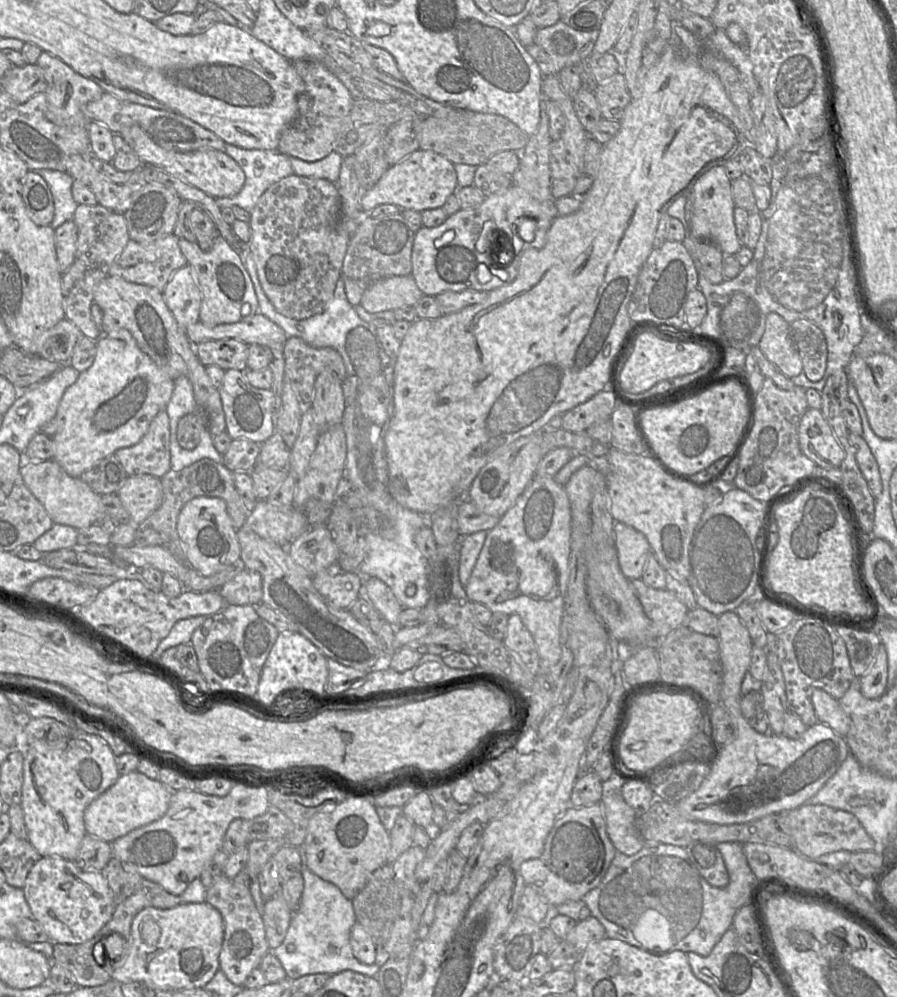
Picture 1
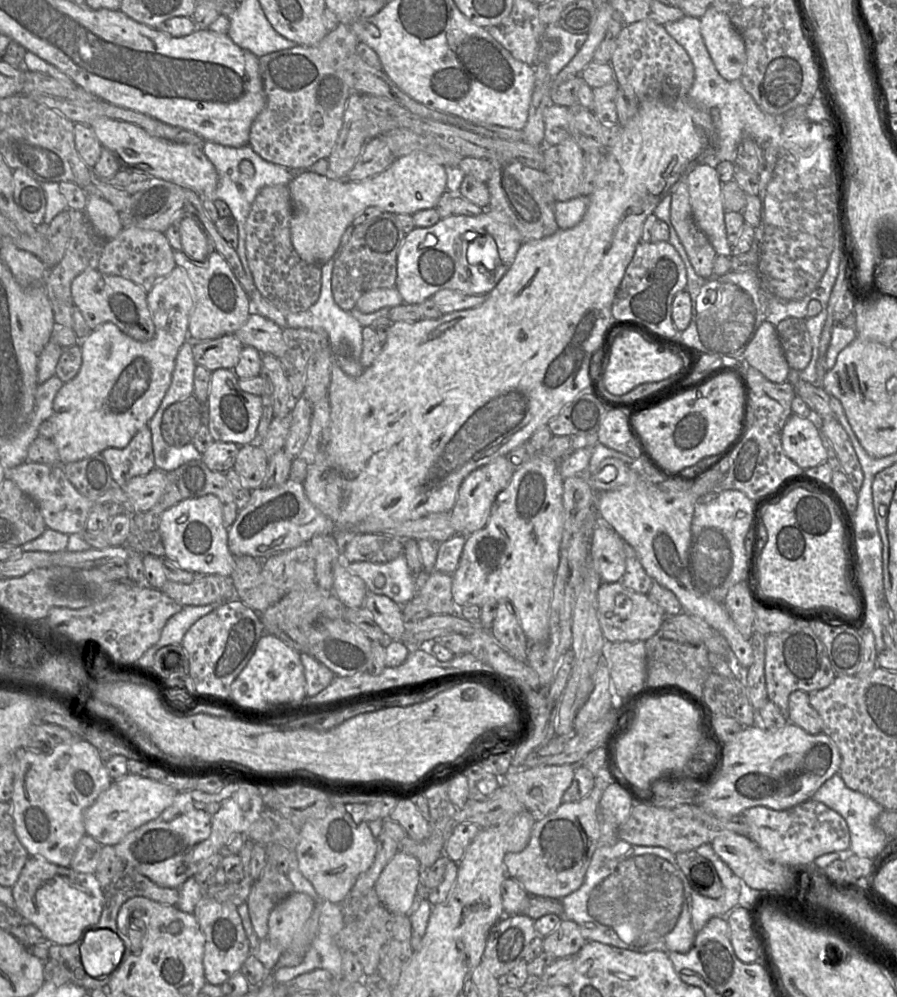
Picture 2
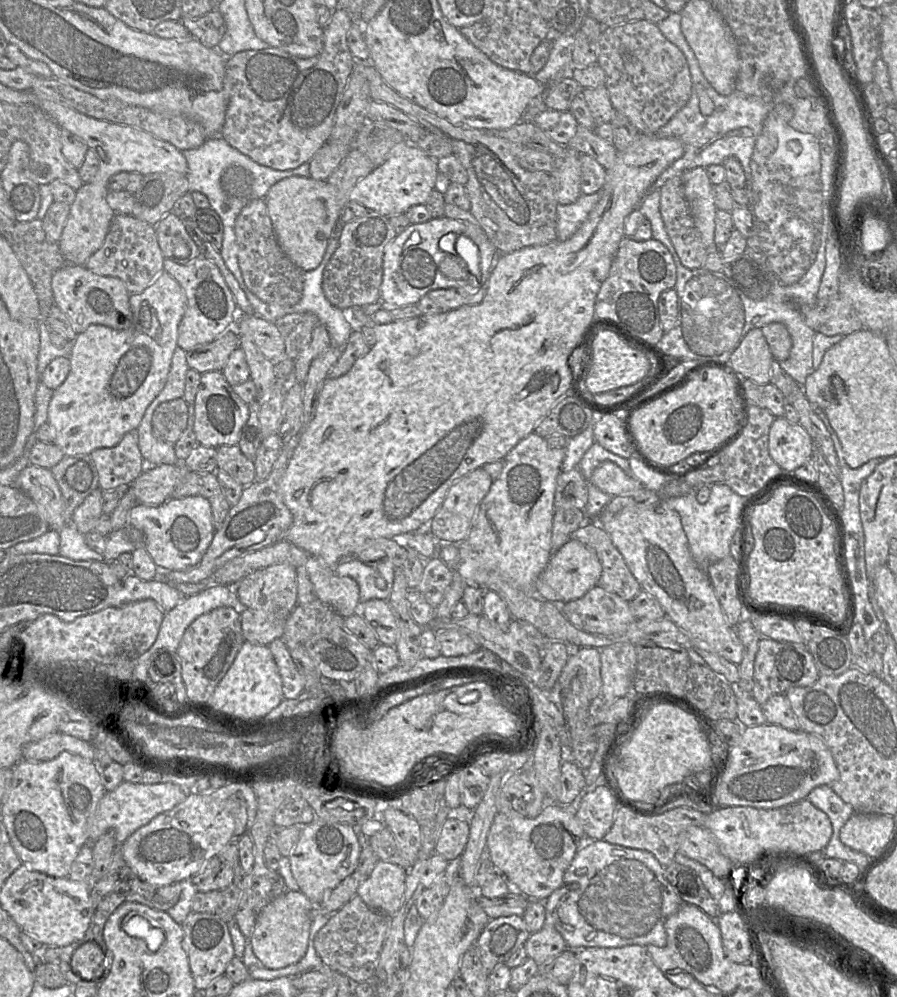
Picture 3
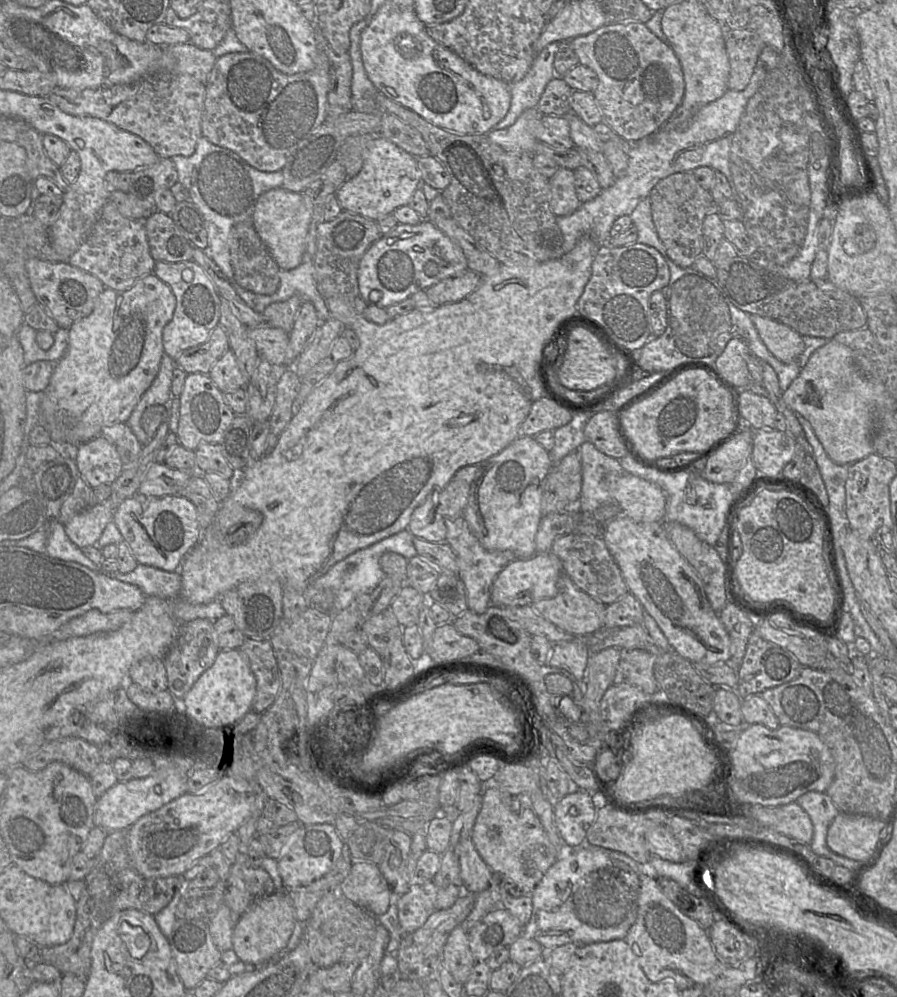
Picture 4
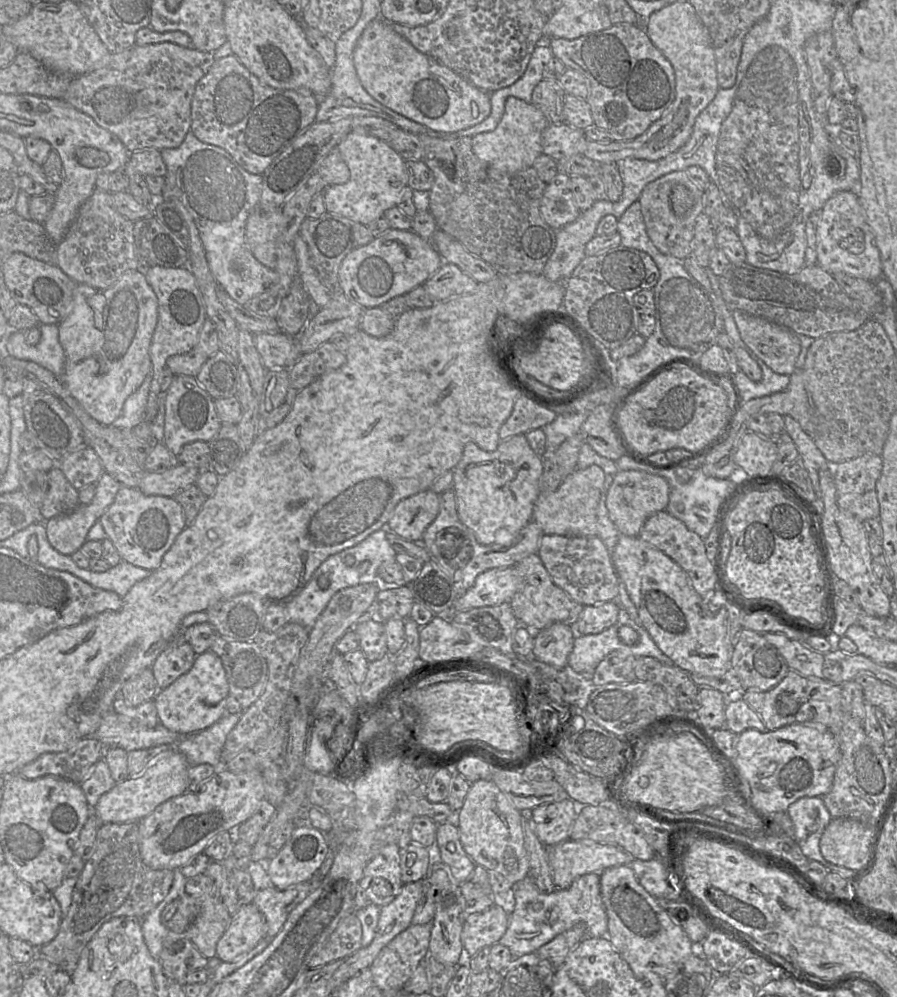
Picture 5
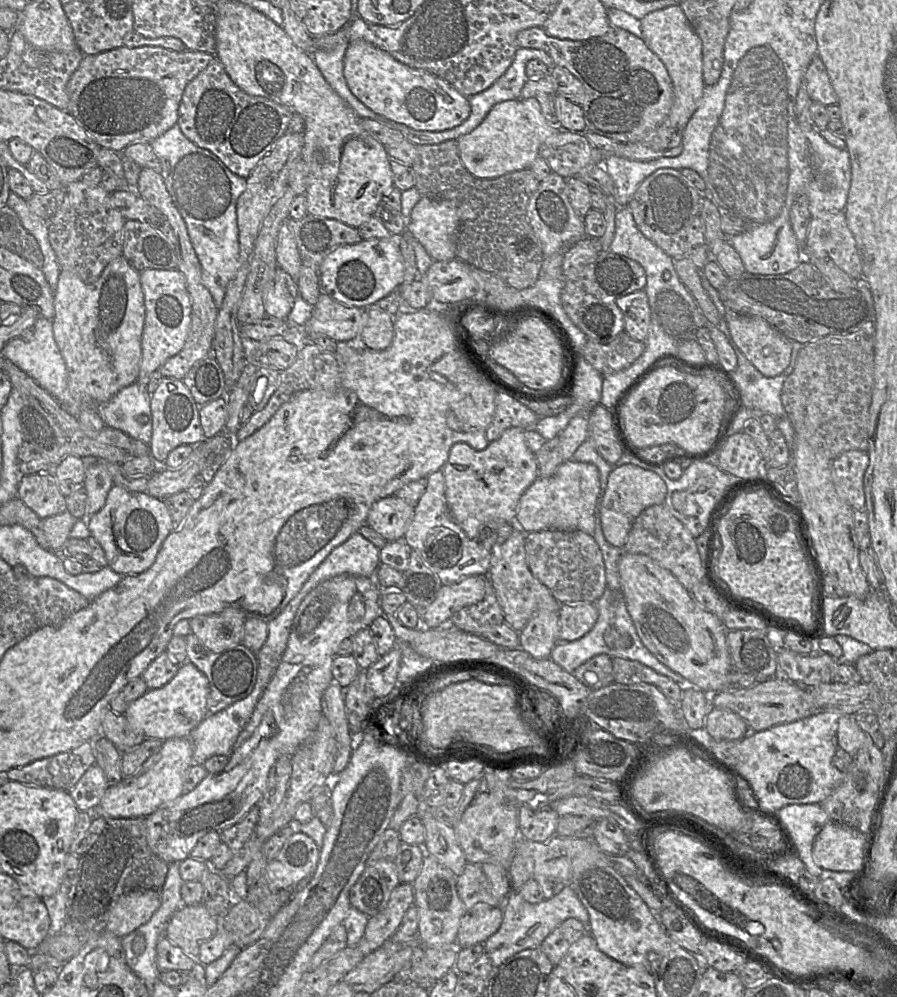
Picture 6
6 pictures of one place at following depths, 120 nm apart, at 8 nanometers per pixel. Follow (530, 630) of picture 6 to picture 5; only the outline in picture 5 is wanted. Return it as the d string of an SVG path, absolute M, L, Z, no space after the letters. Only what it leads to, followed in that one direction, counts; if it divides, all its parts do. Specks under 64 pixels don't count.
M553 623L535 635L533 657L556 668L564 668L573 650L574 640L575 632L571 626Z

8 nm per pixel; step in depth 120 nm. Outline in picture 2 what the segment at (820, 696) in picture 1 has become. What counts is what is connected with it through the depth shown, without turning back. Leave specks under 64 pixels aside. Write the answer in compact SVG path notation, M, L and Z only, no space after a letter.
M797 690L790 694L786 717L788 722L811 735L821 733L822 720L817 711L810 705L806 692Z

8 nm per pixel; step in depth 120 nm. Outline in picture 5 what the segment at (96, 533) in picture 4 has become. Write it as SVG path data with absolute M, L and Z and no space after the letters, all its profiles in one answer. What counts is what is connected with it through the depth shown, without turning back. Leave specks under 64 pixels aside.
M107 472L95 484L95 495L90 504L54 517L45 522L47 539L59 553L71 556L87 541L91 527L113 503L122 485Z

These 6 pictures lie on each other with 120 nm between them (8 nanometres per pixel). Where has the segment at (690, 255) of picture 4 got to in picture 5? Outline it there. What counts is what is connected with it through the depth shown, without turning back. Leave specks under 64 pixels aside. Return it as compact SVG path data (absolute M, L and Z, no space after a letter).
M674 171L648 183L638 202L653 244L663 253L684 260L691 255L696 218L704 211L704 191L697 187L687 173Z

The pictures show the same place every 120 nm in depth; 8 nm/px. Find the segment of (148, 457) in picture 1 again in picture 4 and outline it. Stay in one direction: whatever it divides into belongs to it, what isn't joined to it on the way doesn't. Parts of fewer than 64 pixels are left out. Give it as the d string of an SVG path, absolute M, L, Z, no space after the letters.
M102 436L79 445L74 460L80 476L92 488L112 484L123 470L115 446Z

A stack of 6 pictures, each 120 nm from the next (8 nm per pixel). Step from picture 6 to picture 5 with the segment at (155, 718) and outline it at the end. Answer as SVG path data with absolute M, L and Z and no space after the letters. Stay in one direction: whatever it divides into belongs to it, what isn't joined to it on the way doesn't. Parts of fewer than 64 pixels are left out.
M206 651L197 655L187 673L160 689L153 701L161 725L181 735L191 735L210 727L226 714L228 693L229 685L220 657L212 651Z

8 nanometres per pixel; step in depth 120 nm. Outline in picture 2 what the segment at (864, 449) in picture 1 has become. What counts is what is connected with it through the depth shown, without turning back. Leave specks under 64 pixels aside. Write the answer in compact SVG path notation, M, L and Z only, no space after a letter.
M822 419L817 422L822 435L831 442L848 480L855 490L859 491L863 484L864 474L847 432L835 419Z

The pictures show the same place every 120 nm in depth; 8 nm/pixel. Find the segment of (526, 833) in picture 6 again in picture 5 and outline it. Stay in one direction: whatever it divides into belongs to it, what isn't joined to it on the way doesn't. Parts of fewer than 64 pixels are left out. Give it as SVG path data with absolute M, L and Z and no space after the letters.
M566 798L532 810L524 809L521 814L539 841L552 847L569 839L571 827L579 814L579 805Z

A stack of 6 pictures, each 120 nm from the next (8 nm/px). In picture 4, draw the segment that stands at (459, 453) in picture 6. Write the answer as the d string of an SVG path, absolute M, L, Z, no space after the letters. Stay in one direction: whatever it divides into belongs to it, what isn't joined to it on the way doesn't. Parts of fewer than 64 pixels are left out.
M520 436L515 439L509 446L505 449L500 451L499 453L491 456L487 461L481 464L474 464L474 465L482 465L482 473L479 478L471 484L471 489L468 497L467 505L465 506L462 516L464 517L465 521L471 532L477 537L480 544L489 551L504 551L508 550L511 551L517 559L525 559L530 558L536 554L535 548L535 536L539 527L539 523L543 516L542 508L541 508L541 501L542 501L542 492L543 492L543 482L545 477L551 470L553 466L553 461L551 459L550 453L543 448L534 437L530 436Z

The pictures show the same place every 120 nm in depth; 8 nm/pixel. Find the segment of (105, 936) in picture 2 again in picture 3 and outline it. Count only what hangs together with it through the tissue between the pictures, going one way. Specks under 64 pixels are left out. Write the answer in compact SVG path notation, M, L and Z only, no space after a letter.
M88 941L75 950L71 965L85 981L101 980L110 966L109 953L97 942Z

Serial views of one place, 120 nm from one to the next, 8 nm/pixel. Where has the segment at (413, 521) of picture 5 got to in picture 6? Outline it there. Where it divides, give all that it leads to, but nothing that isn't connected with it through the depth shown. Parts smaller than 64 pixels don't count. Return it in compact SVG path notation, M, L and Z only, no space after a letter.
M395 495L375 502L366 525L389 541L402 540L414 517L414 507Z

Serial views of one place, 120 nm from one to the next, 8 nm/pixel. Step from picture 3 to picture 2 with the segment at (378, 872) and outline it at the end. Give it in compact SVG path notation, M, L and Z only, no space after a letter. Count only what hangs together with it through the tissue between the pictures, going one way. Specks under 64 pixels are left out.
M400 851L382 870L373 888L390 914L409 914L413 911L421 871L414 856Z

